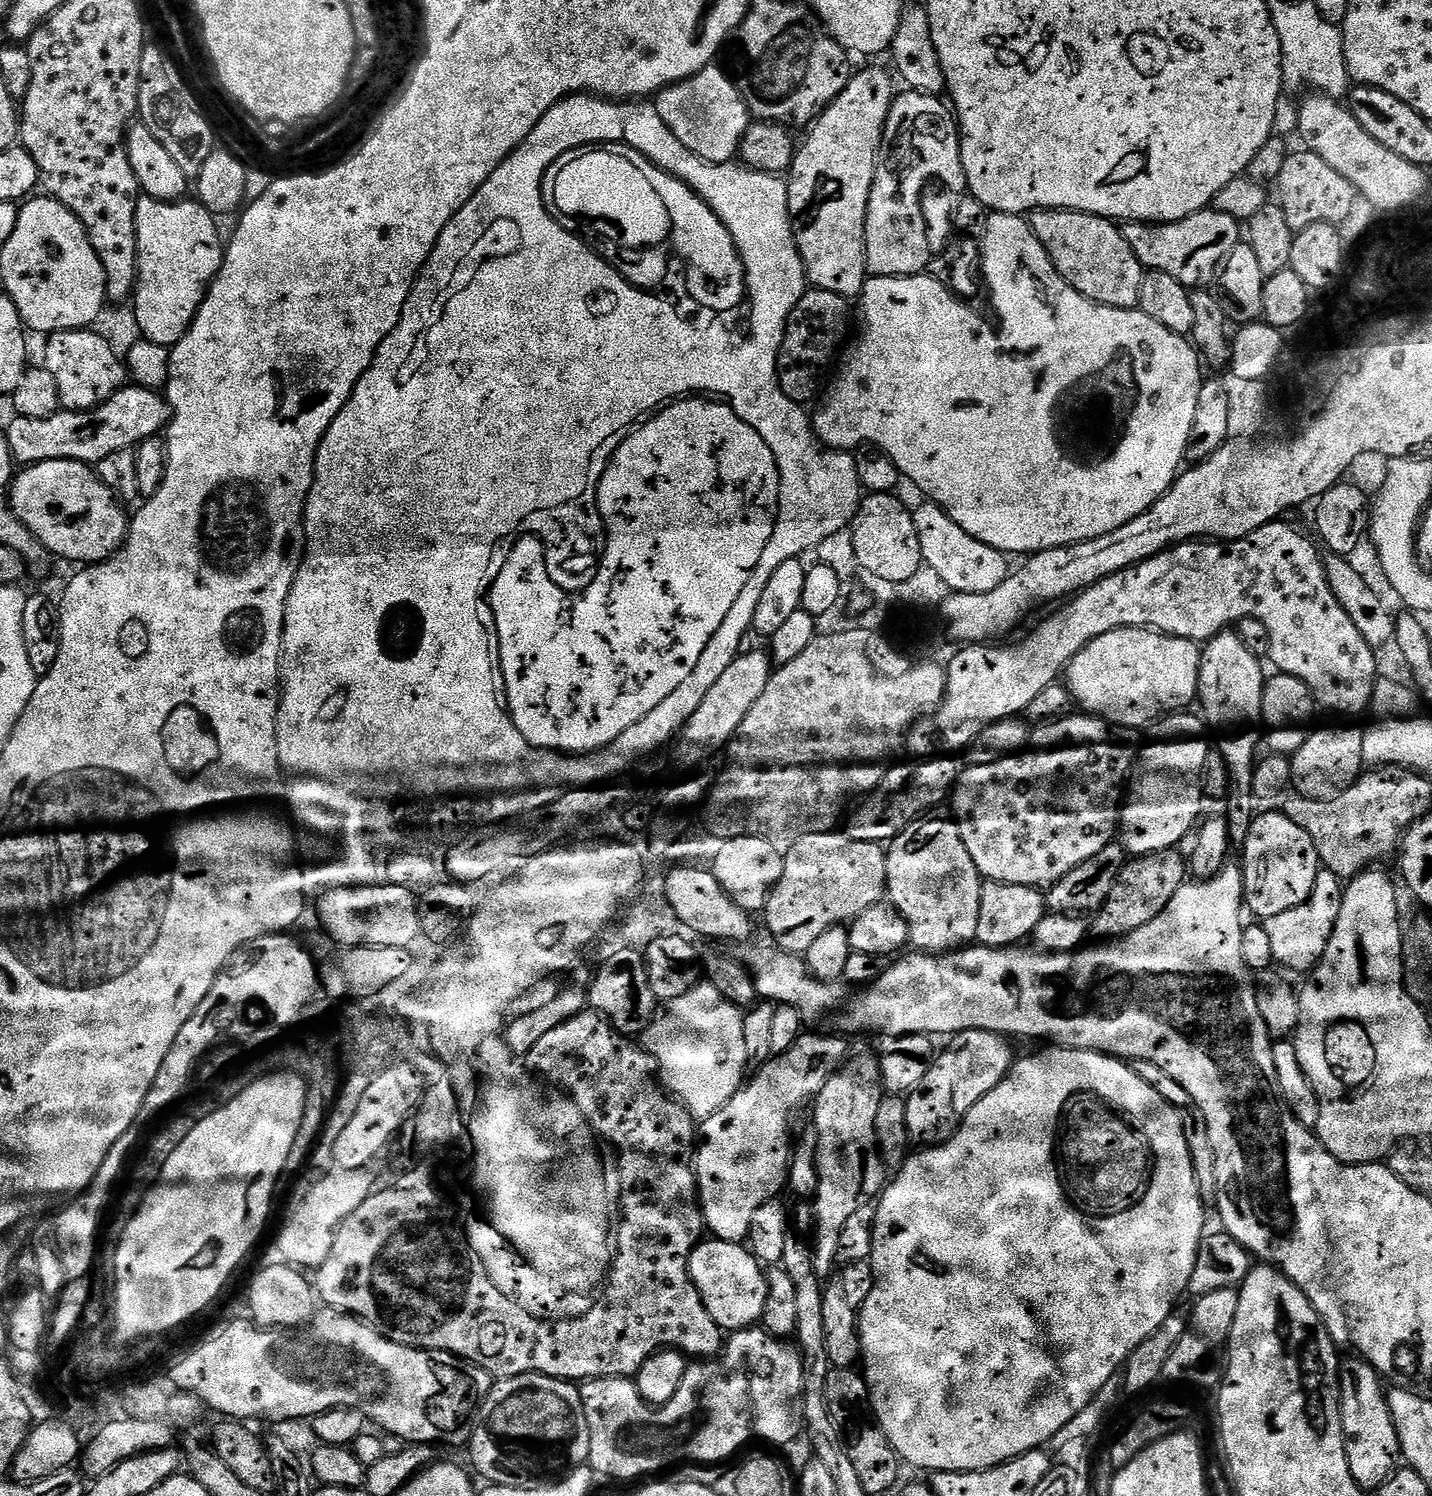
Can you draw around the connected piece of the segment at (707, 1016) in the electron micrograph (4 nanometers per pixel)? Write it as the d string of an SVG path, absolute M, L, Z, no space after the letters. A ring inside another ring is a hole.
M701 982L680 998L667 1001L648 1027L646 1047L658 1065L659 1079L697 1121L702 1122L718 1114L718 1110L722 1110L722 1106L726 1106L726 1102L730 1102L730 1098L734 1098L734 1094L745 1083L750 1065L746 1058L746 1041L742 1035L743 1021L744 1012L741 1009L718 994L713 984Z

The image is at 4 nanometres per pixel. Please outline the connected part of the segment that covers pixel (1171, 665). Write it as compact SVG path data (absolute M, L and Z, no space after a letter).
M1119 628L1094 638L1066 669L1073 701L1085 713L1124 730L1151 725L1165 714L1176 714L1198 696L1201 649L1183 640L1147 628Z

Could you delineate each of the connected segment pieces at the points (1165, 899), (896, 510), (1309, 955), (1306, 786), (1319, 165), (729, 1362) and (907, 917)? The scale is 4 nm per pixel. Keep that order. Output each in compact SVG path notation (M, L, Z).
M1176 848L1129 859L1118 874L1106 902L1102 902L1102 906L1091 917L1091 935L1100 936L1096 938L1129 936L1134 930L1146 926L1146 922L1154 922L1154 918L1158 918L1158 914L1170 906L1170 898L1178 894L1189 872L1185 853L1180 853Z
M890 492L865 495L850 525L854 554L858 554L861 569L867 575L876 575L894 583L902 583L913 577L925 564L912 512L898 497L899 495Z
M1322 870L1314 882L1314 890L1302 906L1294 906L1294 910L1286 910L1286 914L1278 914L1274 918L1263 921L1266 935L1270 937L1270 946L1274 949L1274 961L1277 965L1285 964L1296 972L1311 973L1322 958L1326 946L1330 942L1330 934L1338 922L1342 881L1333 872Z
M1351 723L1328 724L1325 728L1309 731L1304 738L1304 745L1291 753L1292 765L1291 787L1306 798L1322 798L1329 800L1342 790L1346 790L1365 771L1366 765L1362 758L1362 742L1364 733L1358 727L1351 728Z
M1307 150L1299 151L1293 151L1286 158L1285 164L1282 165L1282 174L1278 174L1278 178L1274 181L1274 196L1280 205L1282 214L1286 214L1286 222L1290 225L1290 230L1295 234L1306 230L1306 226L1340 224L1342 218L1349 213L1350 205L1357 194L1356 187L1350 182L1346 182L1346 178L1342 178L1342 174L1338 174L1338 170L1333 170L1322 158L1318 158L1318 154Z
M753 1326L731 1333L718 1358L689 1363L678 1394L659 1406L644 1401L632 1378L615 1376L583 1381L579 1389L586 1410L586 1426L590 1426L588 1464L593 1473L600 1475L601 1472L616 1480L632 1480L643 1472L656 1472L679 1460L701 1460L704 1464L724 1460L755 1436L772 1444L788 1444L802 1432L798 1415L798 1405L803 1398L802 1378L803 1358L799 1347L787 1339L771 1336L763 1327Z
M936 815L919 816L886 848L887 899L902 914L911 947L929 954L954 952L976 940L982 898L982 870L974 866L955 819Z

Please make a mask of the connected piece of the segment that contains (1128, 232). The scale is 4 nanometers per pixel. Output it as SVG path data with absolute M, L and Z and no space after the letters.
M1215 210L1195 212L1169 224L1128 222L1123 225L1122 231L1126 242L1130 242L1130 250L1134 250L1138 262L1145 269L1170 274L1170 278L1178 278L1178 282L1190 290L1207 285L1204 283L1221 271L1230 250L1234 250L1234 246L1242 240L1241 221Z

